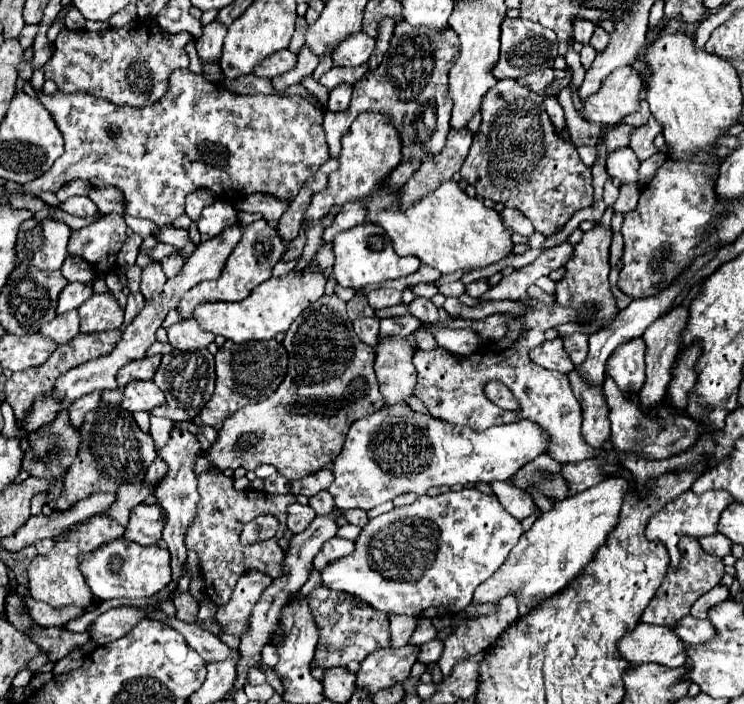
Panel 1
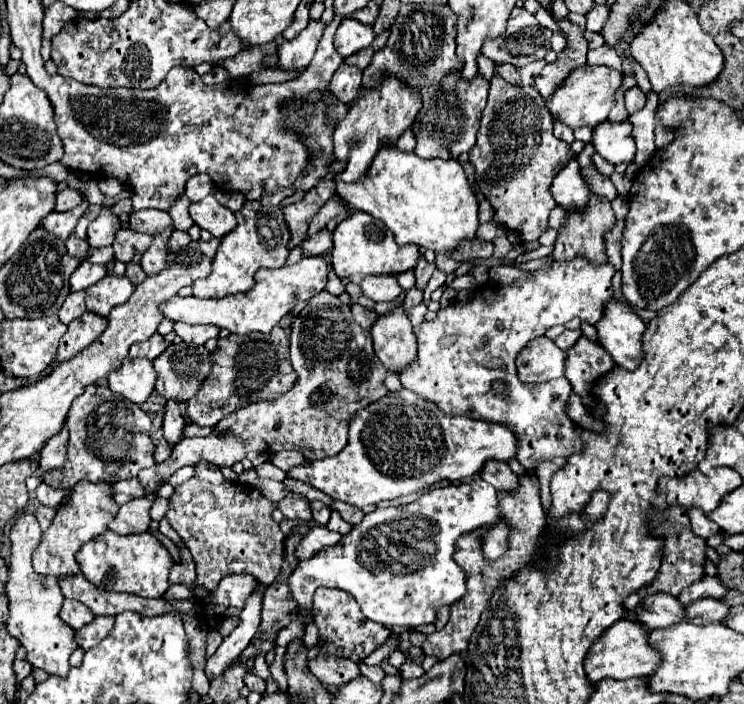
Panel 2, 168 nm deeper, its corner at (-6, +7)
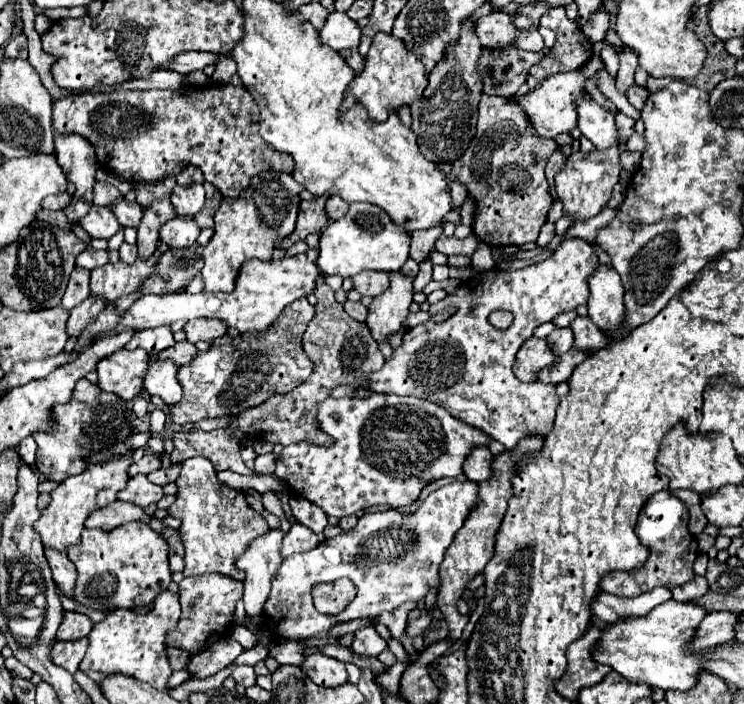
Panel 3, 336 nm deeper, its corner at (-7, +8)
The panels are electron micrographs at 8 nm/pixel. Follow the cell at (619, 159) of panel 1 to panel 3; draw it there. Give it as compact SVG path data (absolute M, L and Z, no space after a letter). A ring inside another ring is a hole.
M594 99L578 101L578 129L596 145L596 149L610 149L612 145L620 145L614 113L600 107Z

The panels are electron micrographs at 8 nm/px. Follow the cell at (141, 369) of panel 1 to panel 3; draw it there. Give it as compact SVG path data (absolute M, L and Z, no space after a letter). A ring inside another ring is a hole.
M156 327L156 329L144 329L132 337L130 343L126 343L128 351L134 349L146 349L150 355L158 355L160 351L172 347L176 341L172 337L170 327Z

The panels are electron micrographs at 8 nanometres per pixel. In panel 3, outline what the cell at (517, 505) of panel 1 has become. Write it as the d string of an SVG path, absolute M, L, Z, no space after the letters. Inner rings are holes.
M478 447L468 455L464 463L464 475L478 483L488 481L488 477L492 477L492 461L494 455L486 447Z

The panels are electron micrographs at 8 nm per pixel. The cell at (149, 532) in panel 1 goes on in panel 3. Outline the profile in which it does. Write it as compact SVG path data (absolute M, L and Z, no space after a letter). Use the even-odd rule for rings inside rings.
M114 501L114 505L94 511L88 517L86 527L90 527L90 529L98 527L102 531L112 531L130 521L146 521L148 523L150 517L144 513L144 509L140 505L128 505L124 501Z

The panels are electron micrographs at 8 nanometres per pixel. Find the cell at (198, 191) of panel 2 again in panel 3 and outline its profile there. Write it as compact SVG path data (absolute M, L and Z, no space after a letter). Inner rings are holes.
M190 165L190 167L182 169L182 173L176 177L176 183L184 185L184 187L188 187L192 183L204 183L204 175L202 175L202 171L198 167Z

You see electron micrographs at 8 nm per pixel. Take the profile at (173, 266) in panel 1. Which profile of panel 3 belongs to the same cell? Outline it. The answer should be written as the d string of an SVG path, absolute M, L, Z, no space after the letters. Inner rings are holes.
M174 217L166 225L160 227L160 239L168 247L190 247L196 243L200 235L200 227L190 217Z

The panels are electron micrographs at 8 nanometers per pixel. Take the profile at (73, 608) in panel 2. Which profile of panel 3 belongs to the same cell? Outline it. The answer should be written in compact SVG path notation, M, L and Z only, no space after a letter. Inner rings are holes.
M64 611L64 621L58 629L58 641L74 641L82 639L92 631L94 623L90 621L88 615L78 613L78 611Z

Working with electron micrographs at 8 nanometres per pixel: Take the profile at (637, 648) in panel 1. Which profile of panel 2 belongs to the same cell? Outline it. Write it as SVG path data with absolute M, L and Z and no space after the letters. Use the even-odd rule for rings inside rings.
M619 620L613 626L609 626L589 648L583 666L585 666L585 674L589 678L591 684L597 684L601 678L615 678L615 680L625 680L625 678L633 678L633 676L647 676L655 670L655 666L659 666L659 654L655 650L651 650L649 642L647 642L647 630L643 630L643 626L639 626L633 620Z

